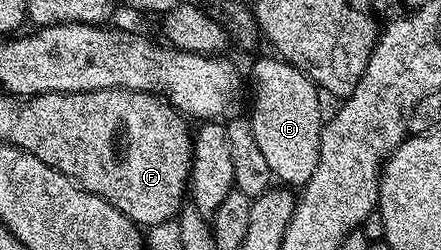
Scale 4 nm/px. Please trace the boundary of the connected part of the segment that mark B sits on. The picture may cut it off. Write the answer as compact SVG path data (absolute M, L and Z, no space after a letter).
M262 57L252 67L250 91L254 93L254 105L250 120L253 133L260 153L267 159L271 174L285 186L303 187L319 164L324 122L321 94L306 72L280 57L272 57Z

